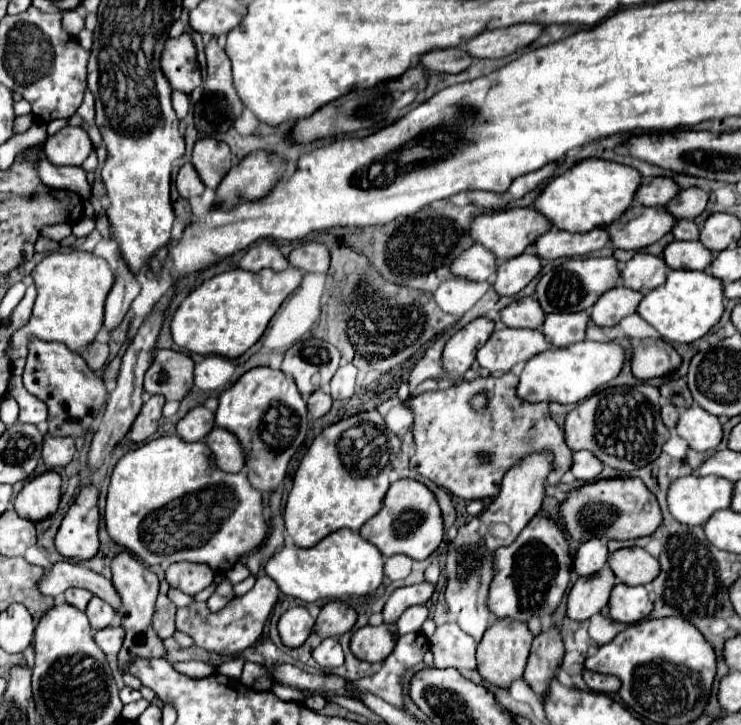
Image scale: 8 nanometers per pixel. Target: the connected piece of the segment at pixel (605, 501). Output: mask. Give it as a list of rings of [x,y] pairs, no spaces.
[[[611,478],[583,484],[571,490],[559,504],[561,522],[567,526],[567,534],[577,542],[591,538],[607,540],[633,540],[649,536],[661,524],[661,510],[657,498],[647,490],[639,478]]]

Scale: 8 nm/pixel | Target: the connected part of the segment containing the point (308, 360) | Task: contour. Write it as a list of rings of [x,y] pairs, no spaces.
[[[307,338],[293,344],[283,358],[281,370],[291,376],[303,398],[309,398],[315,390],[329,384],[331,376],[339,368],[339,350],[319,338]]]

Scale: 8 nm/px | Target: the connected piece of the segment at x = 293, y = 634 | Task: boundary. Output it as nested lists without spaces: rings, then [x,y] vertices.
[[[303,606],[289,608],[279,618],[279,636],[287,648],[299,648],[309,638],[313,624],[315,620],[309,616],[309,612]]]

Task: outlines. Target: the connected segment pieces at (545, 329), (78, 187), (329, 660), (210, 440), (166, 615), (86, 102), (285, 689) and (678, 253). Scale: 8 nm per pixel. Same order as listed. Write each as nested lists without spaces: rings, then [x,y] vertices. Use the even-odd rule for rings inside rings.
[[[585,312],[575,314],[547,314],[541,326],[543,336],[553,348],[565,348],[585,338],[585,326],[589,316]]]
[[[41,154],[41,162],[37,166],[41,180],[57,190],[69,190],[79,194],[83,200],[91,200],[91,186],[87,184],[85,172],[79,166],[51,166],[45,158],[45,154]]]
[[[325,638],[315,650],[313,658],[321,668],[337,668],[343,666],[343,650],[337,638]]]
[[[213,428],[205,440],[209,450],[213,452],[215,466],[223,472],[237,474],[243,468],[243,450],[239,450],[239,442],[235,442],[235,436],[227,434],[227,430]]]
[[[167,596],[157,598],[157,610],[153,616],[153,628],[161,638],[171,638],[175,632],[175,604]]]
[[[85,90],[85,96],[83,96],[83,104],[79,106],[79,110],[69,118],[69,124],[71,126],[79,126],[83,128],[91,142],[97,146],[101,142],[101,134],[95,126],[95,108],[93,108],[93,94],[89,90]]]
[[[273,684],[271,692],[279,698],[279,700],[293,700],[293,702],[305,702],[305,694],[291,688],[291,686],[283,686],[283,684]]]
[[[673,240],[663,250],[663,260],[669,268],[705,270],[711,264],[711,258],[713,258],[713,252],[709,252],[701,242]]]

